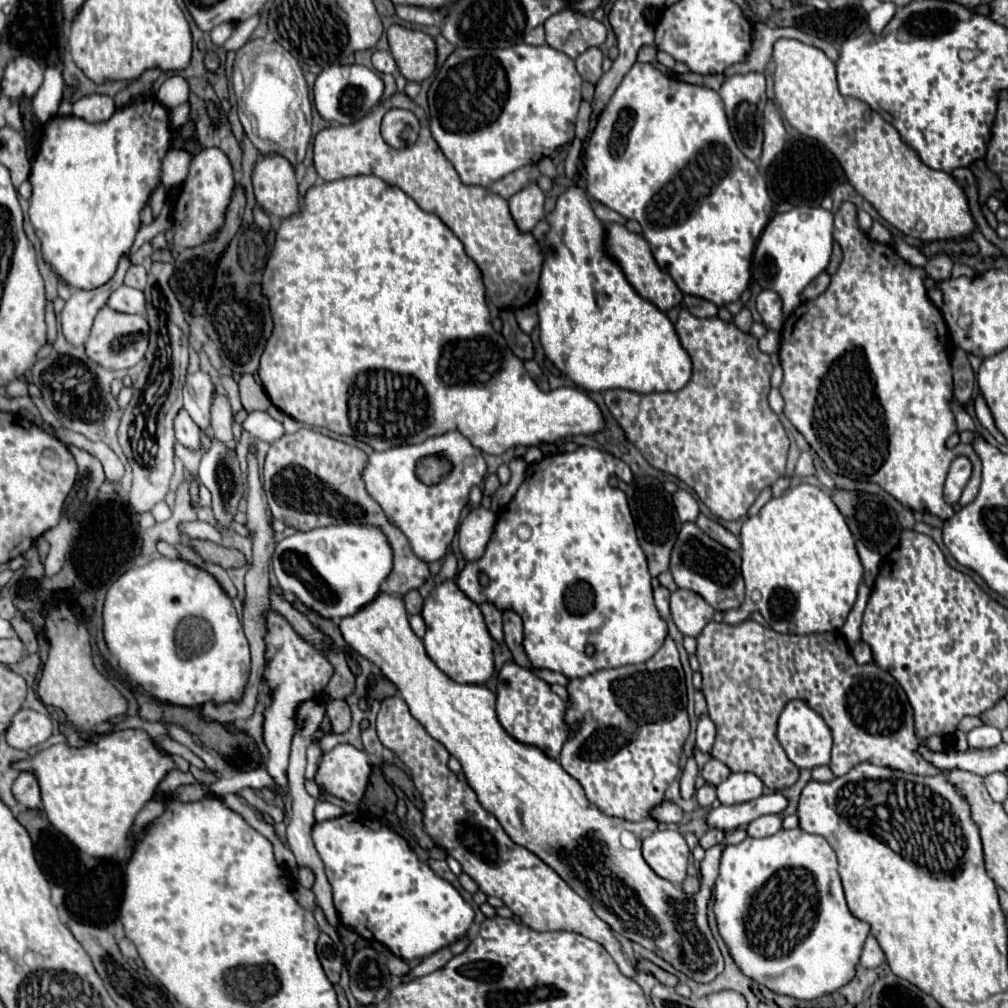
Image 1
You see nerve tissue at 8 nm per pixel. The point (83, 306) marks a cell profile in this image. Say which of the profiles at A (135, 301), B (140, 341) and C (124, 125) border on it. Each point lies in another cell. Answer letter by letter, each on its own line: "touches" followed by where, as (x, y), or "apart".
A: touches (111, 293)
B: touches (91, 325)
C: touches (106, 281)

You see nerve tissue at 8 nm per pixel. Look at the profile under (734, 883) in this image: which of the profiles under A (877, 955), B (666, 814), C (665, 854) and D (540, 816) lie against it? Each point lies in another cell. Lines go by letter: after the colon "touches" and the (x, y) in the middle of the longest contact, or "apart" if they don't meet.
A: touches (861, 949)
B: apart
C: apart
D: touches (719, 870)

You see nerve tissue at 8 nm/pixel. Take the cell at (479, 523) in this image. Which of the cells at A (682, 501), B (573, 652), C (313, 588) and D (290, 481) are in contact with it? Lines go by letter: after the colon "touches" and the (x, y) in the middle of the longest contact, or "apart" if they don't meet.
A: apart
B: touches (487, 542)
C: apart
D: apart

